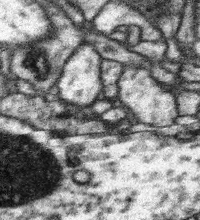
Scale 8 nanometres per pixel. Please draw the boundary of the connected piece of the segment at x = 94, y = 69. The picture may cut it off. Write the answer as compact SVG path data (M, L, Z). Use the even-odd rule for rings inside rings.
M91 42L83 44L67 62L58 83L59 98L80 107L93 105L106 85L103 79L104 57Z

